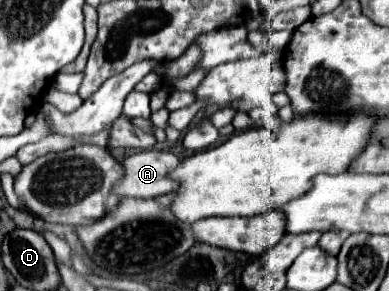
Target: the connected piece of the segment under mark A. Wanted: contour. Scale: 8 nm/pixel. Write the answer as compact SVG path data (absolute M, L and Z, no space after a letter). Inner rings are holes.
M140 151L122 161L126 175L122 183L116 183L114 191L122 197L150 199L164 193L172 193L180 187L170 173L182 163L182 157L168 151Z

